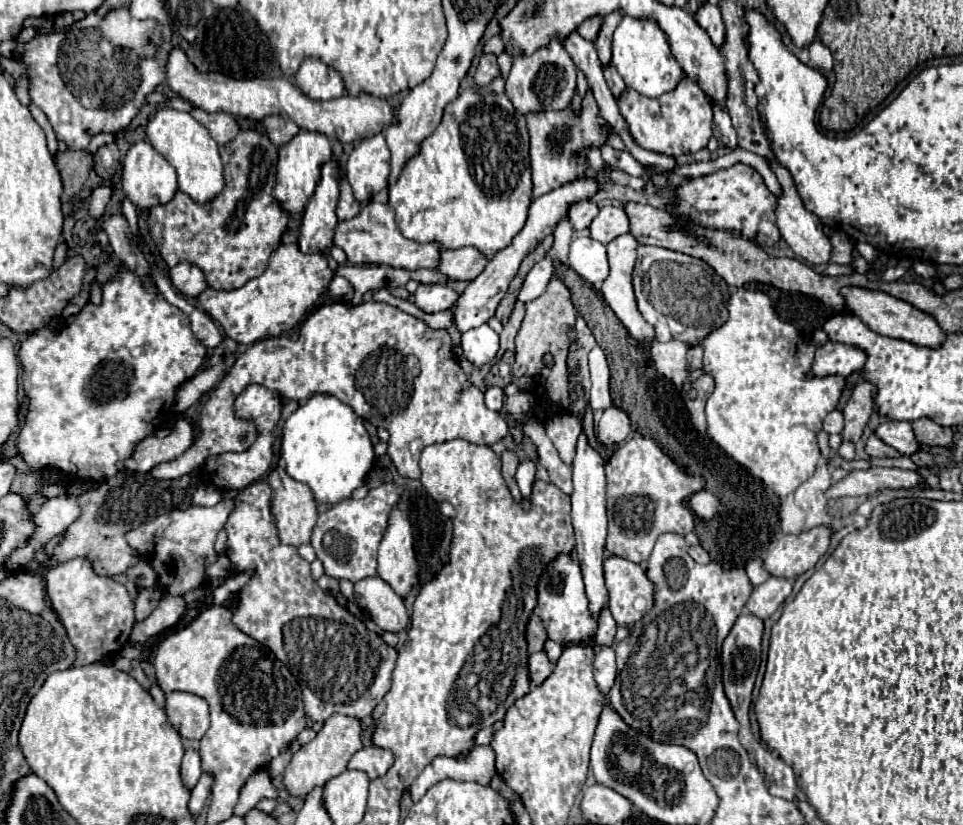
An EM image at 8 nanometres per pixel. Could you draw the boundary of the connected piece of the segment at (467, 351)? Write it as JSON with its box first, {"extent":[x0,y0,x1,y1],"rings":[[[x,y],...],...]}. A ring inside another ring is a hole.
{"extent":[460,323,500,367],"rings":[[[486,323],[486,325],[480,325],[476,329],[462,333],[460,347],[464,351],[464,357],[474,367],[482,367],[482,365],[488,365],[496,357],[500,339],[498,339],[498,333]]]}

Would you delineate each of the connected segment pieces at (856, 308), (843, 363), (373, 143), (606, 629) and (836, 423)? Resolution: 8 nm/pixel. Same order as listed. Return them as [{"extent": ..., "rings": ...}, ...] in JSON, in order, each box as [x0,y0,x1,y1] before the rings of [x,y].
[{"extent":[840,287,944,347],"rings":[[[842,287],[840,293],[844,297],[846,309],[854,313],[856,317],[862,317],[862,321],[880,335],[894,337],[894,339],[906,339],[906,341],[912,341],[916,345],[926,345],[926,347],[938,347],[944,341],[944,331],[934,321],[934,317],[930,317],[928,313],[922,313],[920,309],[912,307],[910,303],[902,299],[896,299],[882,291],[870,291],[864,287]]]},{"extent":[812,341,866,377],"rings":[[[828,341],[826,345],[820,345],[814,355],[812,375],[814,377],[826,377],[826,375],[844,375],[862,369],[866,363],[866,353],[862,349],[854,349],[854,345],[842,345]]]},{"extent":[346,133,390,203],"rings":[[[382,133],[360,141],[348,157],[346,177],[352,185],[354,197],[368,203],[374,193],[384,189],[390,175],[390,151]]]},{"extent":[594,609,616,647],"rings":[[[602,609],[600,613],[600,625],[598,625],[598,631],[596,631],[596,637],[594,637],[594,643],[598,647],[604,647],[604,645],[612,645],[614,643],[614,635],[616,635],[616,621],[612,619],[612,613],[608,609]]]},{"extent":[824,411,844,433],"rings":[[[832,411],[832,413],[828,413],[828,417],[824,419],[824,431],[826,431],[826,433],[842,433],[842,429],[844,429],[842,411]]]}]

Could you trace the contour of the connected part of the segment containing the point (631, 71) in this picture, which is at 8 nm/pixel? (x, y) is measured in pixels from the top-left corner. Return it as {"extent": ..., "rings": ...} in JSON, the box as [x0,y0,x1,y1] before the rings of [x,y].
{"extent":[612,17,684,97],"rings":[[[622,17],[620,25],[614,31],[612,41],[612,65],[622,73],[622,79],[630,89],[636,89],[644,97],[660,97],[666,91],[676,89],[684,79],[684,71],[670,53],[670,45],[656,21]]]}

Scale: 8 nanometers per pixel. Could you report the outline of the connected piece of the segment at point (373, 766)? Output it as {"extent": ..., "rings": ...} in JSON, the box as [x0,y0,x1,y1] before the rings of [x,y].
{"extent":[348,747,394,779],"rings":[[[364,747],[358,753],[354,753],[354,757],[348,763],[348,769],[358,769],[358,771],[366,771],[370,779],[382,777],[394,763],[394,755],[388,749],[380,749],[380,747]]]}

